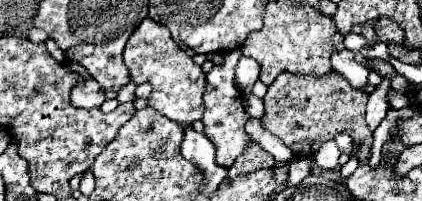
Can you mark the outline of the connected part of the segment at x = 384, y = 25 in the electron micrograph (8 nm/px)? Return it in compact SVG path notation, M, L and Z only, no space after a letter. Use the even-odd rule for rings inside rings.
M380 17L376 23L376 39L368 39L366 43L368 47L374 47L376 43L404 47L404 31L400 29L400 25L396 25L396 21L388 17Z

